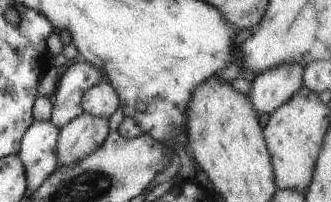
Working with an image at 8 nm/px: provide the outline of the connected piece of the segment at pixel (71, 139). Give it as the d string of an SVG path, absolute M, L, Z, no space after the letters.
M82 112L58 129L57 166L71 167L101 147L109 133L108 124L107 117L94 117Z

